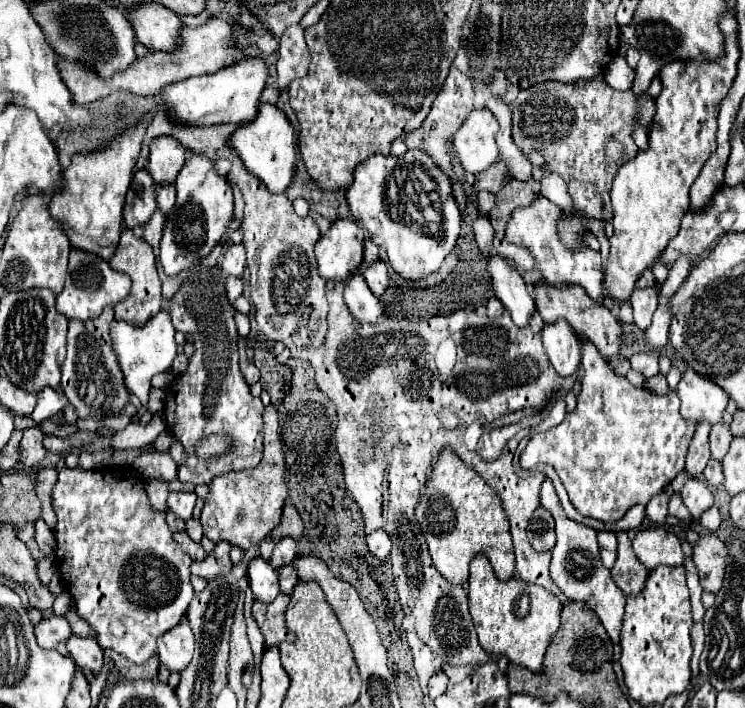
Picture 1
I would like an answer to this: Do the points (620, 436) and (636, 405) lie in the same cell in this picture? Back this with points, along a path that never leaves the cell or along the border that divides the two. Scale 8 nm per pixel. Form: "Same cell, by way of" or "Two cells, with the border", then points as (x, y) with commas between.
Same cell, by way of (628, 420)

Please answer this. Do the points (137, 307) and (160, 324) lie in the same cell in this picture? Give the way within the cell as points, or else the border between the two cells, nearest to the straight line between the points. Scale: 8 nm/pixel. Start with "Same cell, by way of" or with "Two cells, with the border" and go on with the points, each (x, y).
Two cells, with the border (114, 319), (128, 322), (128, 324), (133, 324), (134, 326), (141, 326), (149, 322), (150, 318), (159, 314), (162, 310)

